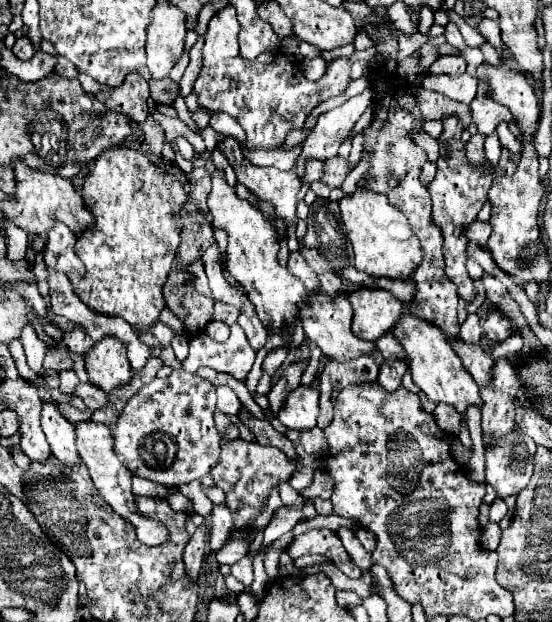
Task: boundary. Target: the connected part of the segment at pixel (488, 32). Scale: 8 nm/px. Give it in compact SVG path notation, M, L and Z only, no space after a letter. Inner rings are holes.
M481 18L477 30L479 30L479 34L497 50L497 54L501 56L501 64L505 64L507 58L503 58L503 50L505 50L505 48L503 48L503 40L501 40L501 32L499 32L497 22L493 22L493 20L489 20L489 18Z

